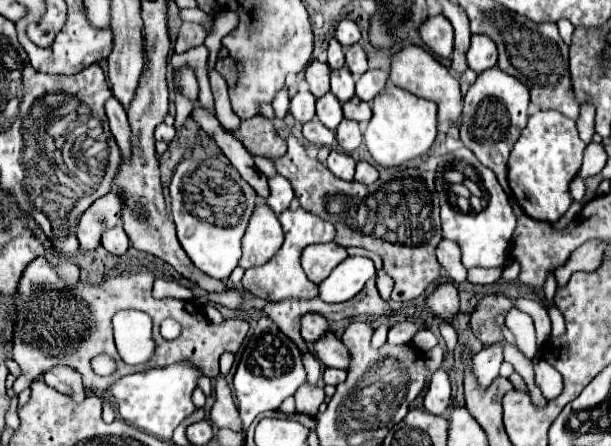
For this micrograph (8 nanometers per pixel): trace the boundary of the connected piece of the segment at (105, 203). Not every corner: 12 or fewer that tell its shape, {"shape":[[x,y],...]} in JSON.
{"shape":[[109,192],[89,206],[77,228],[83,252],[101,246],[121,222],[123,200]]}

